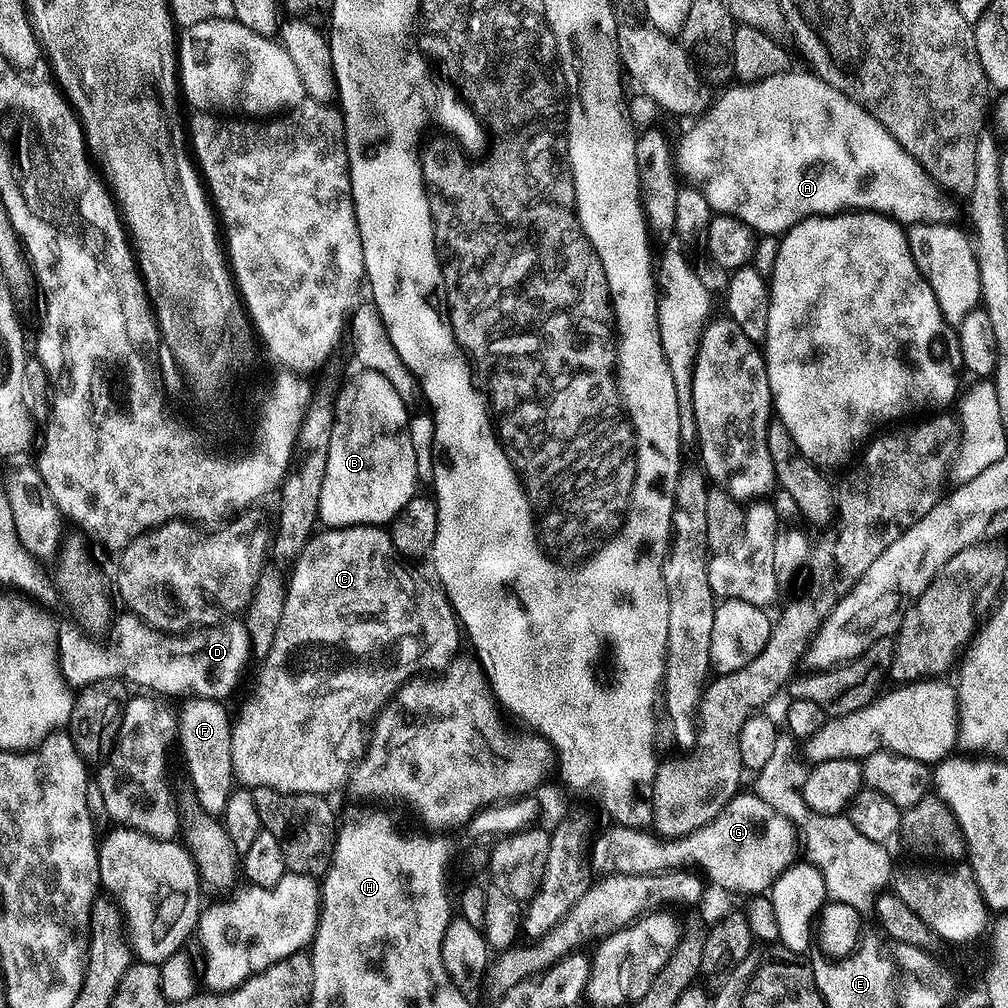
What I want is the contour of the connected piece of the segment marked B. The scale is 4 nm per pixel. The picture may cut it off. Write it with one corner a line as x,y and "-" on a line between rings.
369,368
356,370
344,385
341,383
334,403
336,413
330,434
330,454
326,458
326,478
322,478
319,523
328,528
349,528
355,524
387,526
418,492
416,484
420,475
408,432
409,405
398,398
398,390
390,386
389,380

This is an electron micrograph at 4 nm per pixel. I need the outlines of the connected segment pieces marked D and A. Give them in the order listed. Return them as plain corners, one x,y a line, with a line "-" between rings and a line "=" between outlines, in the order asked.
125,611
123,615
115,617
112,631
116,634
116,648
110,650
104,649
94,641
97,639
79,627
65,627
61,631
60,668
73,689
121,676
129,685
141,684
144,687
141,689
160,698
191,694
205,700
223,701
224,696
235,690
250,661
252,643
248,640
246,626
239,619
228,618
225,624
217,622
199,630
173,634
150,627
132,612
=
785,70
774,74
770,78
760,80
756,84
737,83
737,88
728,88
716,101
707,105
706,111
699,117
700,120
680,140
680,145
674,148
674,164
680,167
689,185
700,189
700,193
710,202
713,213
721,216
733,216
741,220
745,226
751,228
756,234
783,234
798,222
809,220
812,216
835,216
838,212
859,210
862,212
878,212
882,216
890,216
897,224
907,226
910,224
951,224
957,218
956,204
949,193
945,192
924,167
898,143
861,104
851,100
842,90
834,90
824,79
811,70
792,72

